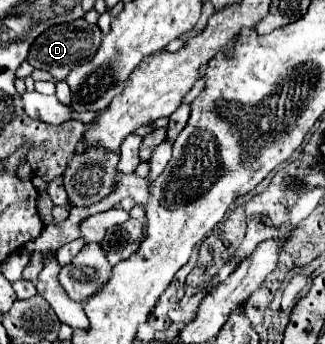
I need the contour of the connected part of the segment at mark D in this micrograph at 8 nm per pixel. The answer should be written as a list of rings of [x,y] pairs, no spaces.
[[[84,19],[72,21],[72,23],[64,23],[64,25],[56,25],[56,27],[52,27],[52,29],[46,29],[46,31],[34,41],[34,45],[32,45],[30,53],[28,53],[28,63],[30,63],[32,67],[36,67],[36,69],[46,69],[46,71],[52,73],[56,79],[62,81],[62,79],[68,77],[68,73],[70,73],[74,67],[78,67],[78,65],[90,61],[90,59],[96,55],[96,51],[98,51],[98,47],[100,47],[100,41],[102,41],[102,31],[100,31],[100,27],[98,27],[98,25],[90,25],[90,23],[86,23]]]

